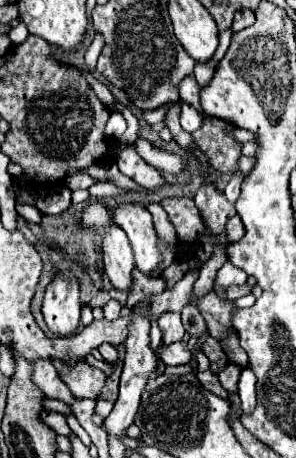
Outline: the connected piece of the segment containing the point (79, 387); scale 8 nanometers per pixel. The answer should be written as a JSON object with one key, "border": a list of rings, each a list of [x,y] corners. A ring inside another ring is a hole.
{"border":[[[80,358],[76,364],[64,364],[64,360],[52,360],[56,366],[58,376],[62,382],[70,388],[72,396],[82,400],[82,398],[96,398],[98,392],[102,390],[106,376],[102,370],[92,368],[84,358]]]}

